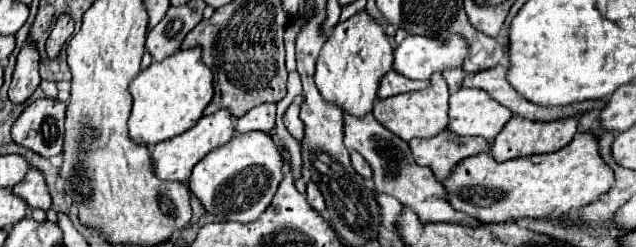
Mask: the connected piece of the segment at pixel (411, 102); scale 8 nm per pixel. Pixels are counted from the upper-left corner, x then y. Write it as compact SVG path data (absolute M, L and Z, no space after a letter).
M441 73L431 77L431 85L423 91L403 93L387 99L377 99L373 103L373 117L387 127L391 133L401 137L403 141L411 141L415 137L435 137L447 129L447 107L449 107L449 89Z

